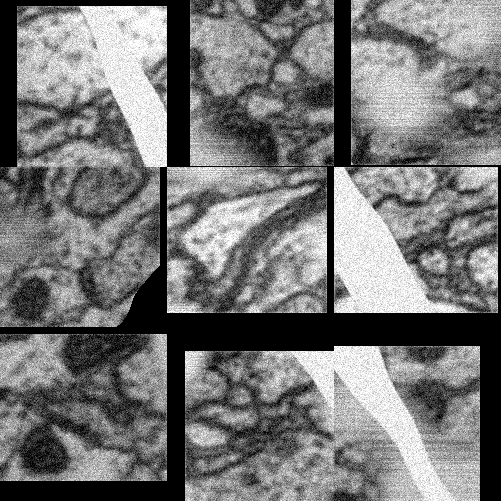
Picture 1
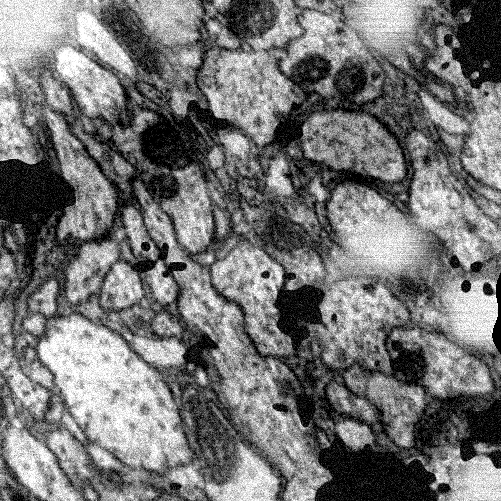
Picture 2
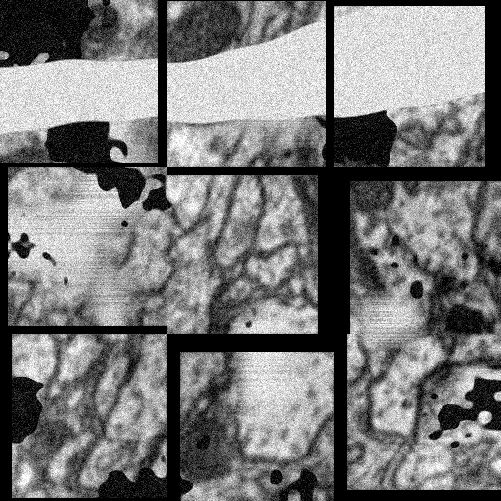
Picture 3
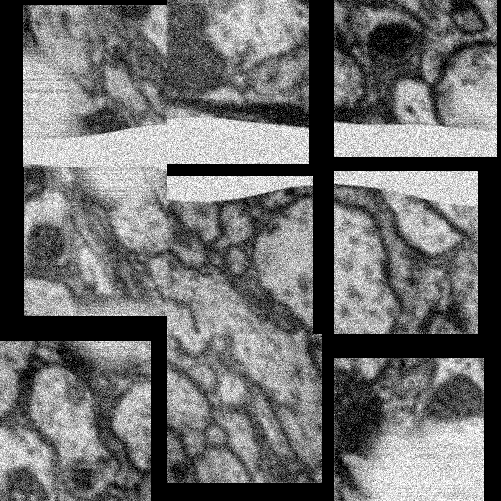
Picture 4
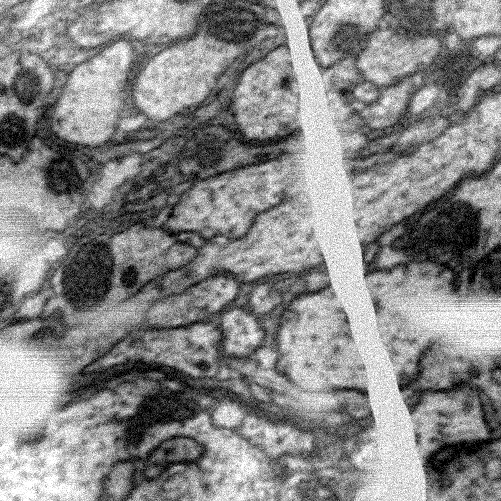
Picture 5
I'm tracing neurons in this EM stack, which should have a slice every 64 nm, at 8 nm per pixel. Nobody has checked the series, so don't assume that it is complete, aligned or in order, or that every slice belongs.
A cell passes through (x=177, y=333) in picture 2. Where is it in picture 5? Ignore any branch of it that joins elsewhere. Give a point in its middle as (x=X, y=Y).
(x=266, y=296)

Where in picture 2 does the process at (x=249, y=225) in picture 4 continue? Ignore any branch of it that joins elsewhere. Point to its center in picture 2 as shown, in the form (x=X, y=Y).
(x=123, y=287)

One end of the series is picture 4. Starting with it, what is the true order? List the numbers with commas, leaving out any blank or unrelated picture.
4, 3, 5, 1, 2

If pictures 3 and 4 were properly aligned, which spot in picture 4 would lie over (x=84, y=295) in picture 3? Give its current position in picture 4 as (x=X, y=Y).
(x=199, y=395)

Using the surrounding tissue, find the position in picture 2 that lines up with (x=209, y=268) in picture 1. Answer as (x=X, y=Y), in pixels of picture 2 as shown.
(x=72, y=247)

